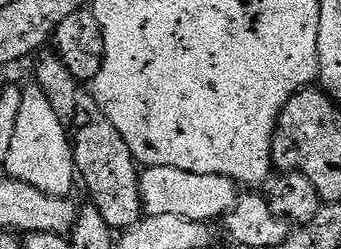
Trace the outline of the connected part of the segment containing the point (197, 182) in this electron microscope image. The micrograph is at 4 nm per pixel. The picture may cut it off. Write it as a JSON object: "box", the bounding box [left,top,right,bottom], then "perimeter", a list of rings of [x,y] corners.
{"box":[140,166,239,223],"perimeter":[[[151,166],[140,171],[141,176],[141,209],[148,216],[183,216],[183,220],[212,223],[213,218],[224,219],[229,210],[235,208],[239,197],[238,183],[232,182],[227,176],[214,174],[196,174],[183,172],[179,168],[163,168]]]}

